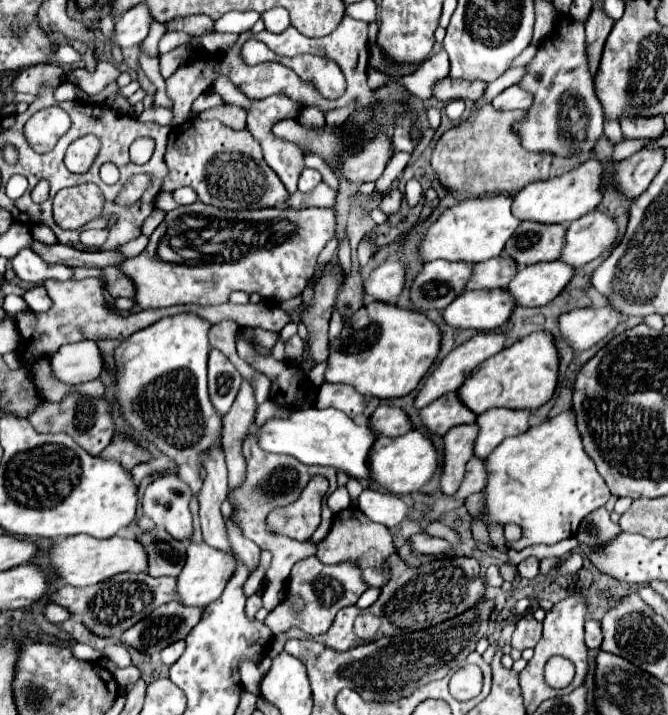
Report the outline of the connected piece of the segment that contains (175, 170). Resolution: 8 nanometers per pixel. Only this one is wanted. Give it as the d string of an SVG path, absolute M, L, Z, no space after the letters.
M192 118L170 130L164 160L170 172L162 182L162 190L174 192L176 188L190 186L196 190L200 202L216 208L234 212L280 208L290 196L274 170L264 162L260 142L246 128L232 130L218 120L202 122L200 118Z

